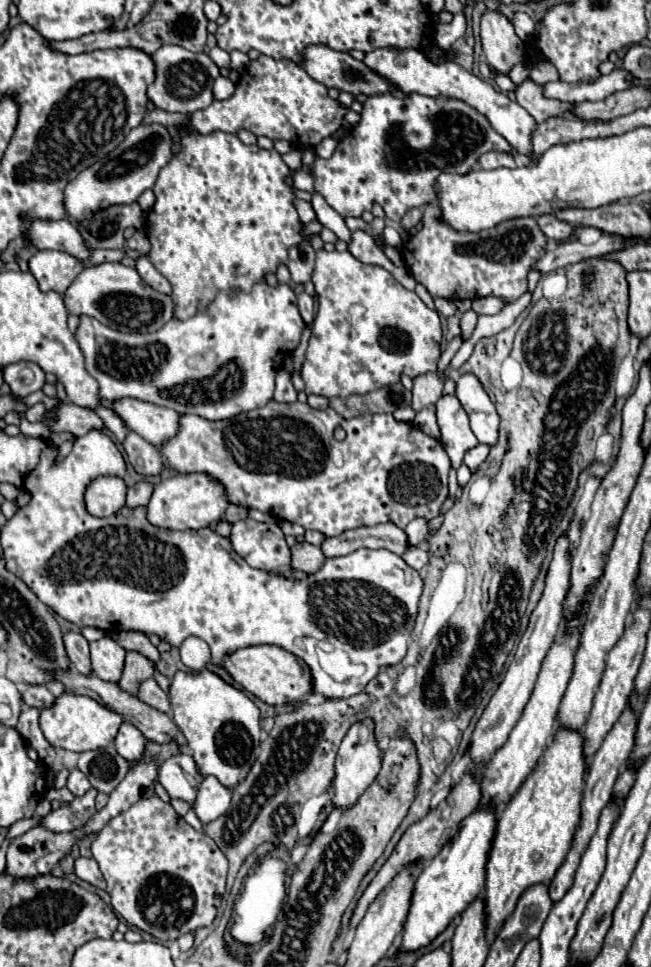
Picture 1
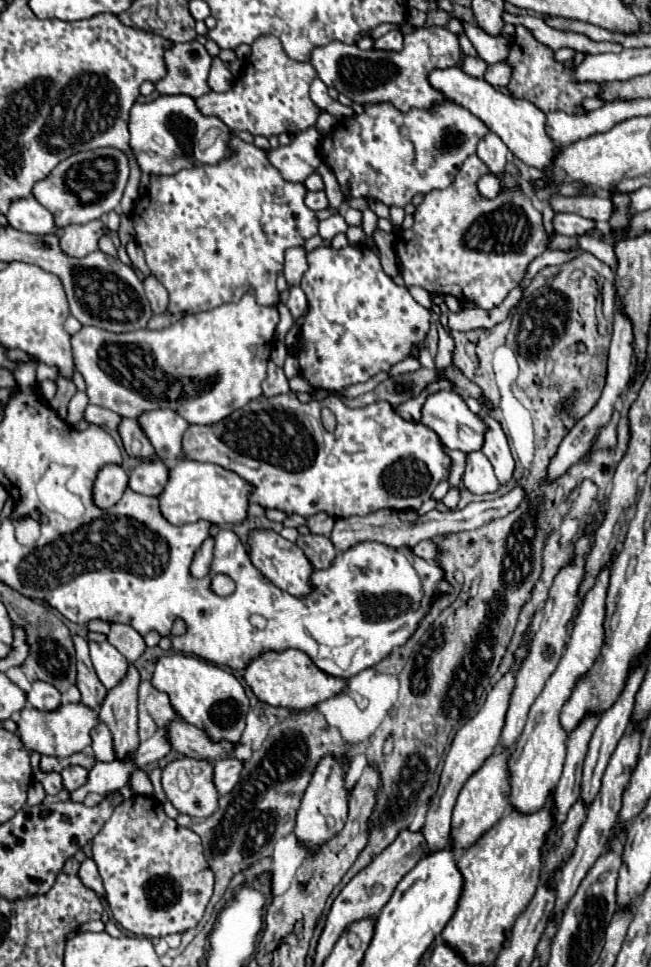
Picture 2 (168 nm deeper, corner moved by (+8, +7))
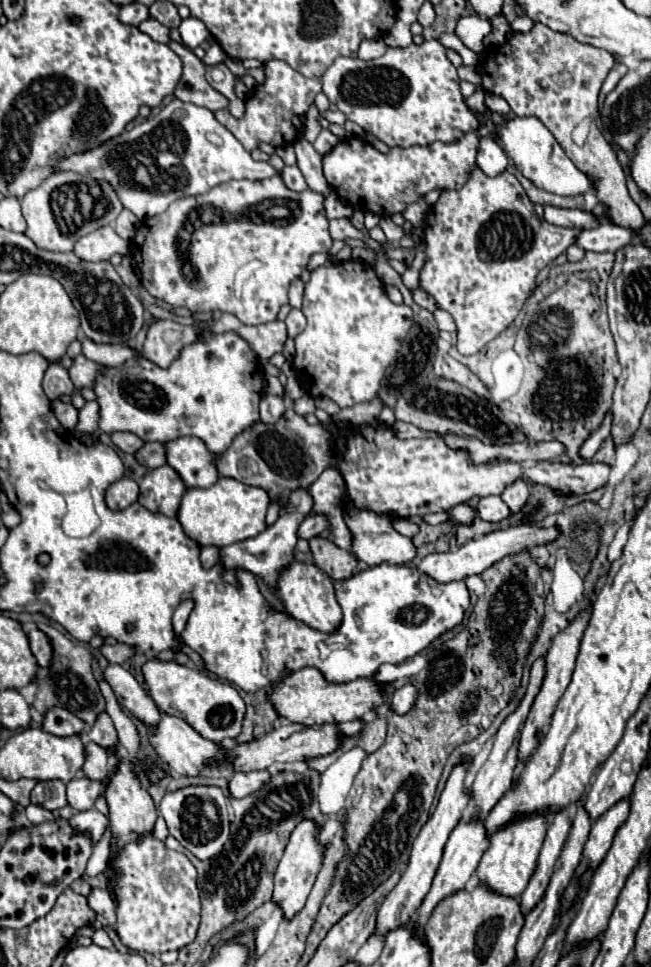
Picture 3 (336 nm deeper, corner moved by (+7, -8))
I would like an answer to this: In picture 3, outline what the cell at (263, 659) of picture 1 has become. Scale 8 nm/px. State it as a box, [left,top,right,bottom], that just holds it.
[268,668,416,724]

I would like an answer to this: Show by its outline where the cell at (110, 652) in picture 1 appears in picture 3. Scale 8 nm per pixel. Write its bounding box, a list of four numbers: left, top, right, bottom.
[102,664,160,726]

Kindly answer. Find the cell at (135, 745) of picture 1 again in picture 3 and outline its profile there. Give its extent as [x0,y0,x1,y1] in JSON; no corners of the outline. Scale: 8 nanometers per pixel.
[82,742,108,780]

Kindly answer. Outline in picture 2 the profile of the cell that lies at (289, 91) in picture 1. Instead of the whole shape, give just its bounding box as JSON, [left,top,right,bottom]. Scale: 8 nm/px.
[197,35,319,135]

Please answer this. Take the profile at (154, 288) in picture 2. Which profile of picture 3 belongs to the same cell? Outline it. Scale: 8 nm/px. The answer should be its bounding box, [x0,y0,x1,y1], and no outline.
[142,320,198,368]

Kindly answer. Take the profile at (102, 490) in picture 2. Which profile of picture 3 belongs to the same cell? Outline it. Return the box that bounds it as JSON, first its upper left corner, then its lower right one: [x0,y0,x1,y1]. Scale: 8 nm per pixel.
[106,478,138,510]

